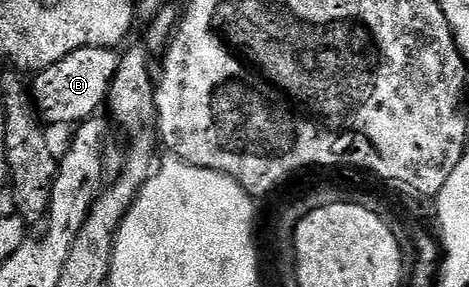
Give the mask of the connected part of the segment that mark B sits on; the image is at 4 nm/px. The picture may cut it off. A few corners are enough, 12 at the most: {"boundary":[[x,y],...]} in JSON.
{"boundary":[[79,48],[33,76],[47,126],[91,120],[119,54]]}

